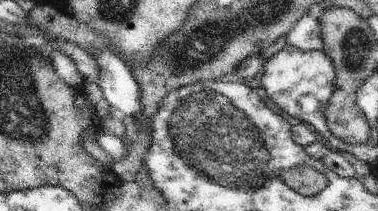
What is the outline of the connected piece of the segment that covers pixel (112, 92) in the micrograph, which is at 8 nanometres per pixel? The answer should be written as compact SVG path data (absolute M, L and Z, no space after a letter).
M108 48L98 49L93 57L100 66L99 87L111 107L122 116L139 116L143 109L142 91L127 63Z

